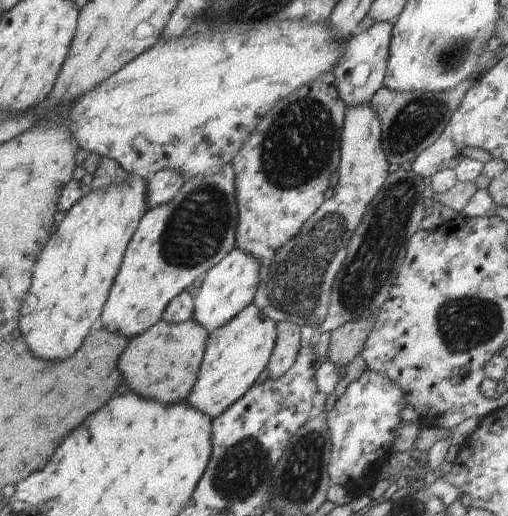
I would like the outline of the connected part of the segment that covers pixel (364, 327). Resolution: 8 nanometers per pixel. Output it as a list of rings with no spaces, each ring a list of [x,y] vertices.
[[[375,316],[356,319],[337,328],[330,339],[328,361],[336,367],[347,365],[364,350],[364,343],[375,324]]]

